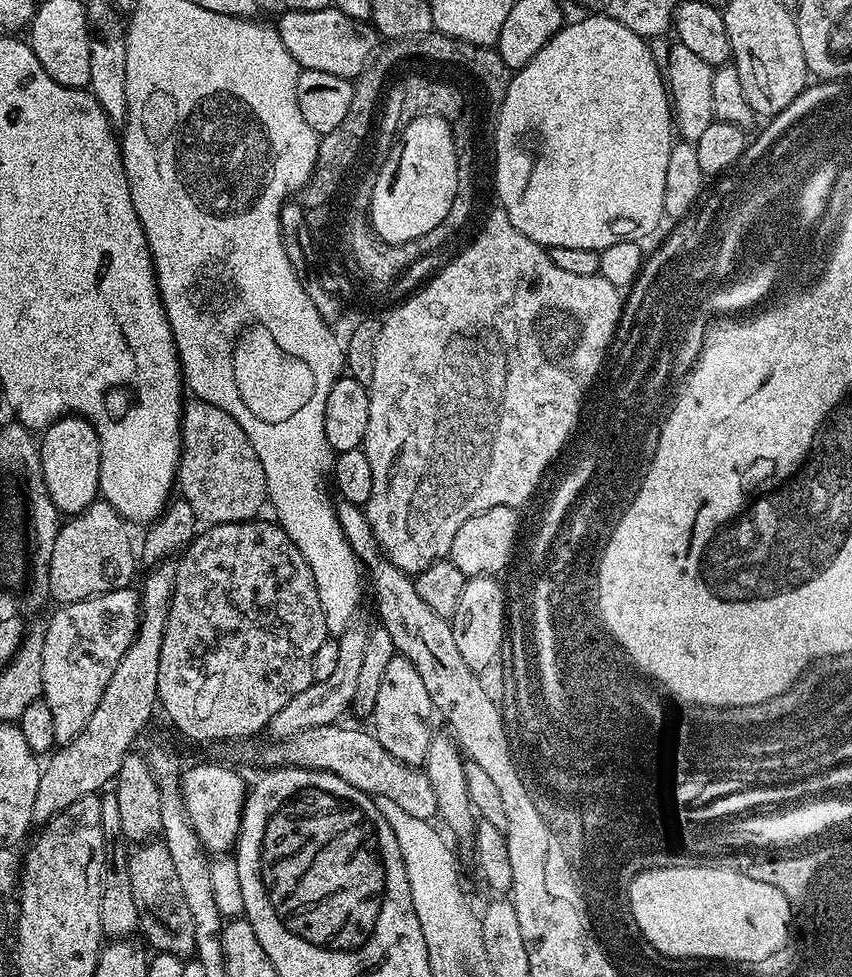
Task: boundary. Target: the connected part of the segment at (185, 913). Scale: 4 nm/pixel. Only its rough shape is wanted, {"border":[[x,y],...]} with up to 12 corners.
{"border":[[139,845],[128,869],[152,950],[196,949],[194,920],[168,848]]}

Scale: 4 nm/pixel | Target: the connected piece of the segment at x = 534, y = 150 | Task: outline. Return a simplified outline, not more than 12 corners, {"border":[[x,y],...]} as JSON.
{"border":[[565,23],[515,69],[510,222],[599,252],[662,221],[674,117],[649,41]]}

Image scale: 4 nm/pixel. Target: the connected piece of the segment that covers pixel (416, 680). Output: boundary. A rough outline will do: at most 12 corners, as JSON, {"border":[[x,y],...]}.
{"border":[[388,663],[370,715],[398,761],[423,765],[432,699],[414,664]]}

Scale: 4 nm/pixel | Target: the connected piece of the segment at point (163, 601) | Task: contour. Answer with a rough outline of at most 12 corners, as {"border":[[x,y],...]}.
{"border":[[176,564],[140,585],[140,622],[86,726],[41,769],[43,826],[107,789],[158,704]]}

